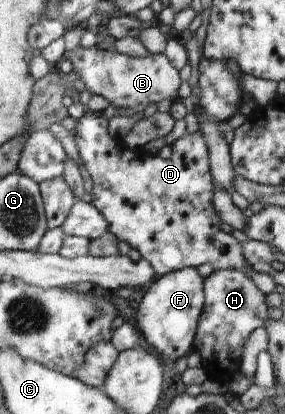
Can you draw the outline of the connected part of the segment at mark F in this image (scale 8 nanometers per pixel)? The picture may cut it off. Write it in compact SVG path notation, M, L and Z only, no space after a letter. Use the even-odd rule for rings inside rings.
M183 268L161 276L153 282L153 286L143 296L139 308L135 310L141 335L163 358L177 361L193 352L196 331L205 306L204 282L197 268Z

